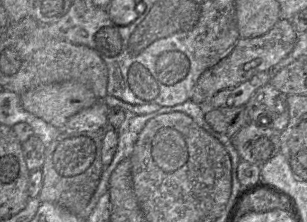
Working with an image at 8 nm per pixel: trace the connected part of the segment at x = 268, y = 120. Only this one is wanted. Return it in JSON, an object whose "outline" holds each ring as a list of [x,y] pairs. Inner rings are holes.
{"outline":[[[266,84],[254,92],[245,105],[249,121],[262,127],[283,131],[289,122],[287,95]]]}

